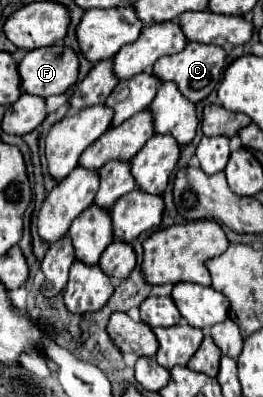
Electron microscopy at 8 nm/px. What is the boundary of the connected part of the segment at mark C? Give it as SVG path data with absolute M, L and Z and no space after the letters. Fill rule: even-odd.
M186 43L186 47L176 53L176 55L166 55L160 57L152 71L156 77L160 77L162 81L174 81L180 91L194 103L200 103L202 99L206 99L222 81L224 69L226 69L226 49L224 47L216 47L216 45L206 45L206 43Z

